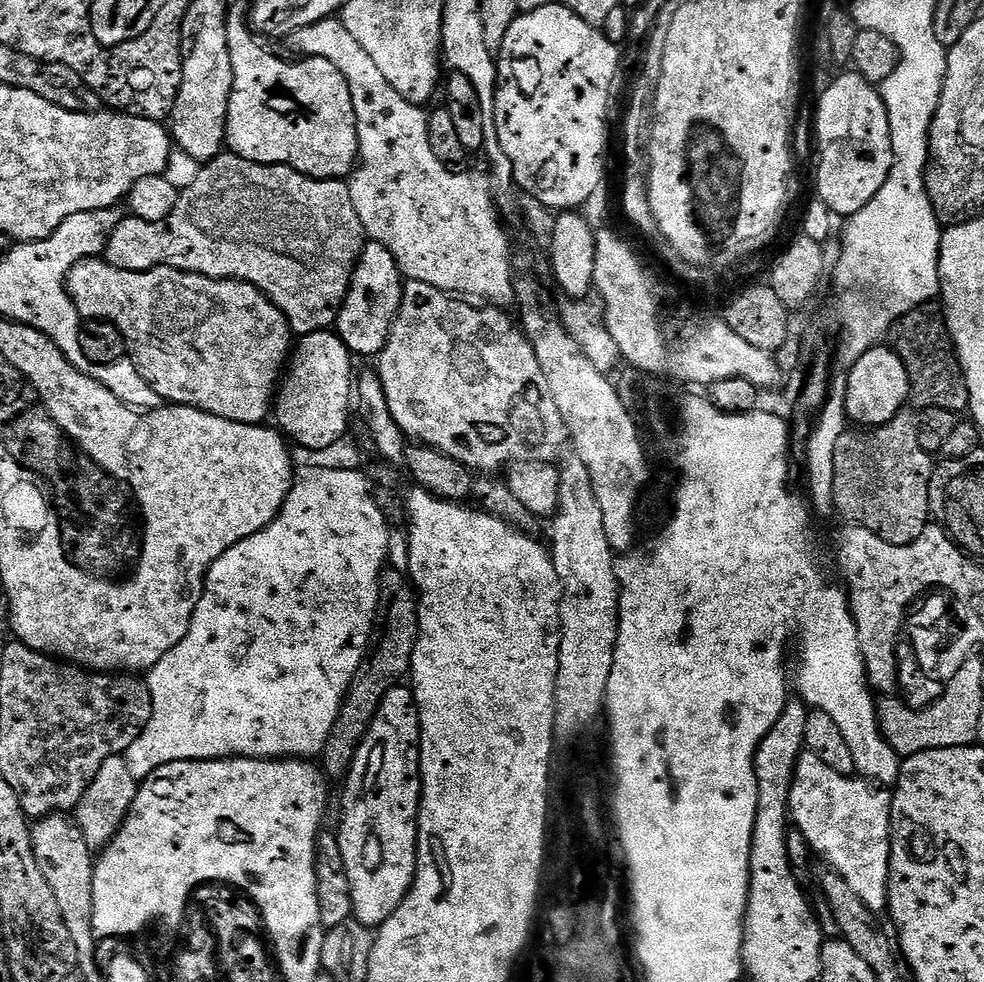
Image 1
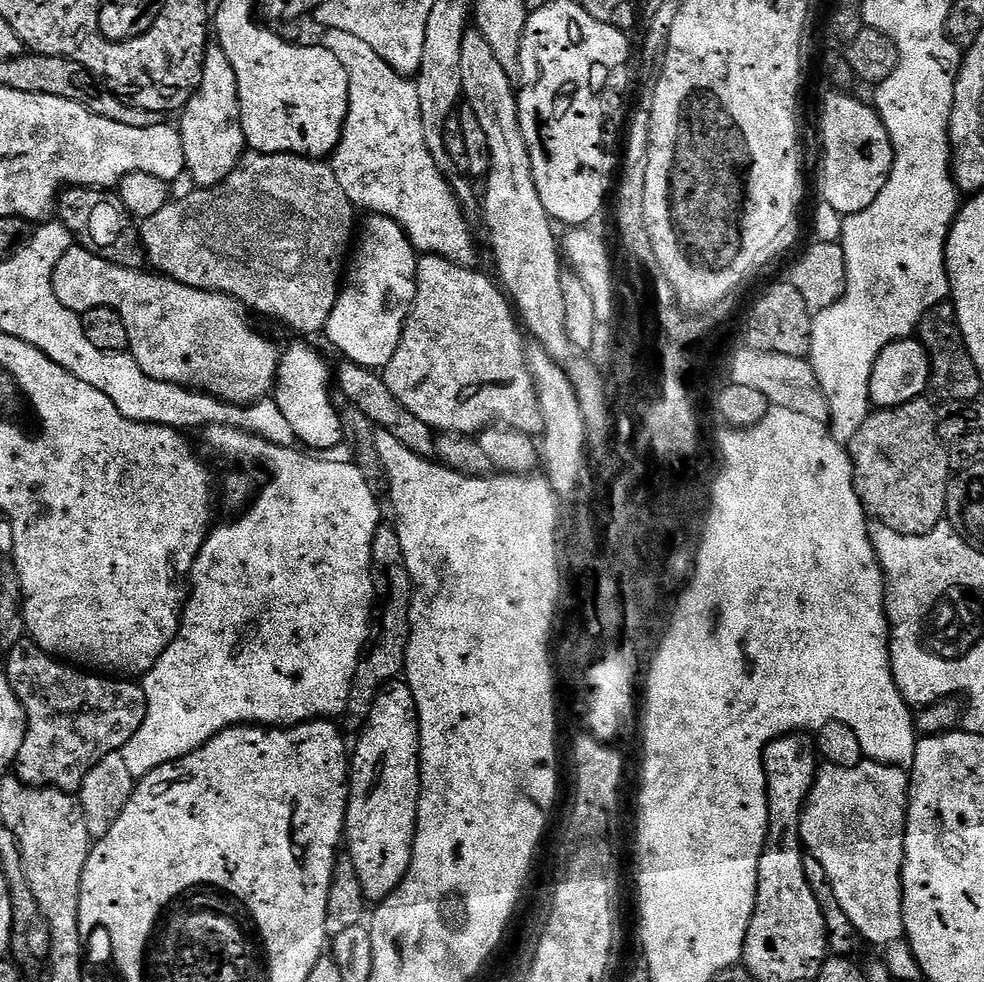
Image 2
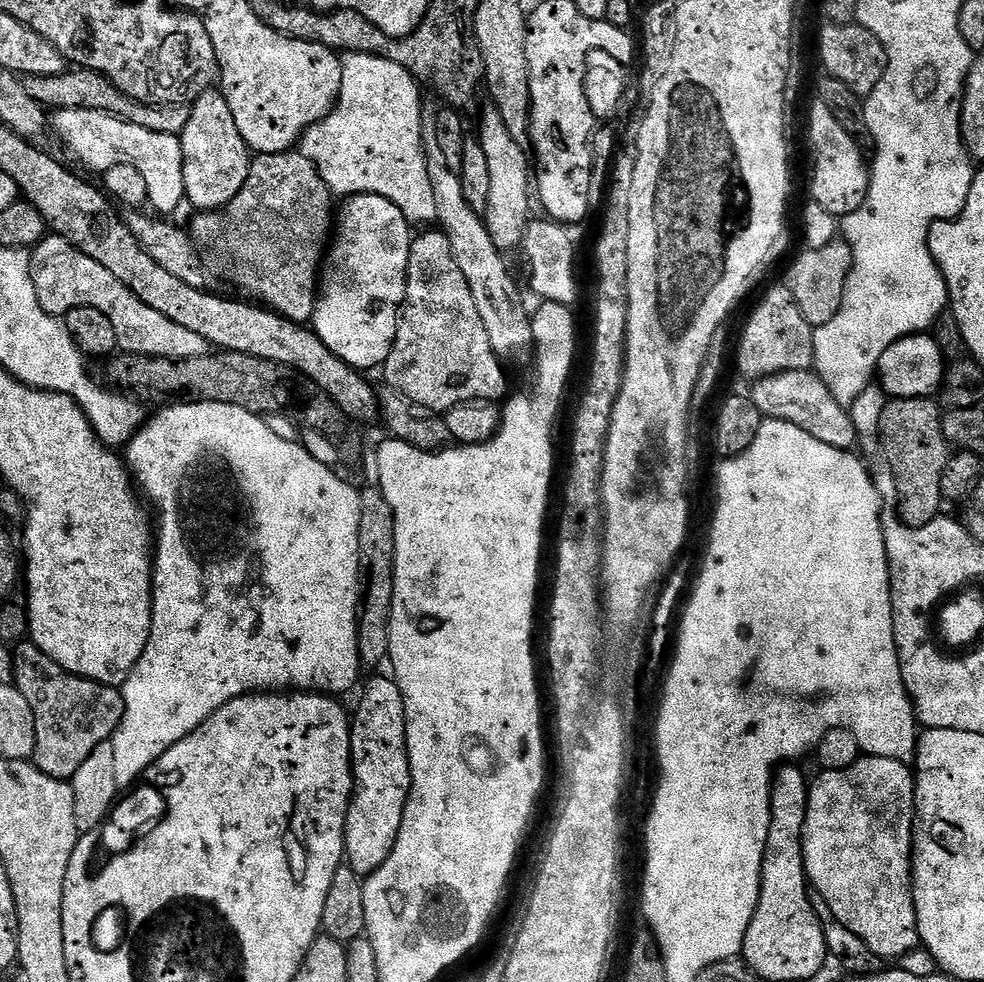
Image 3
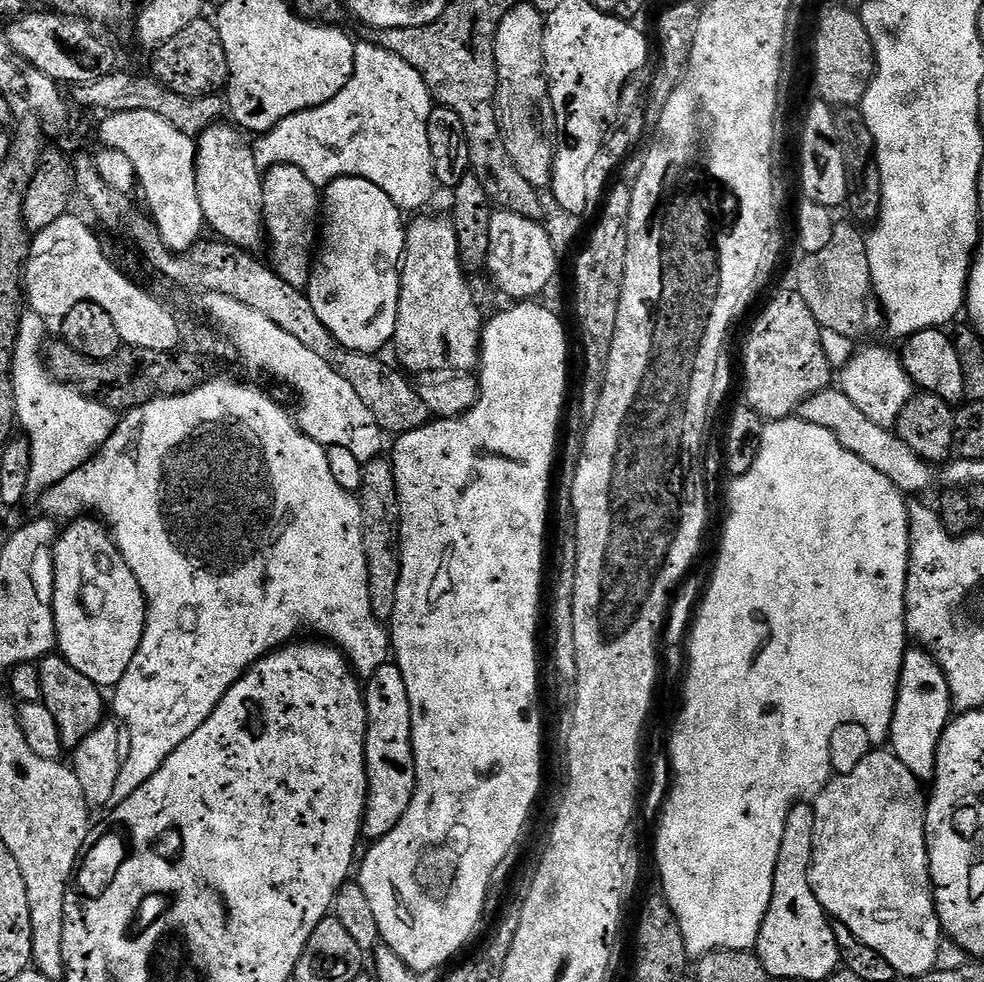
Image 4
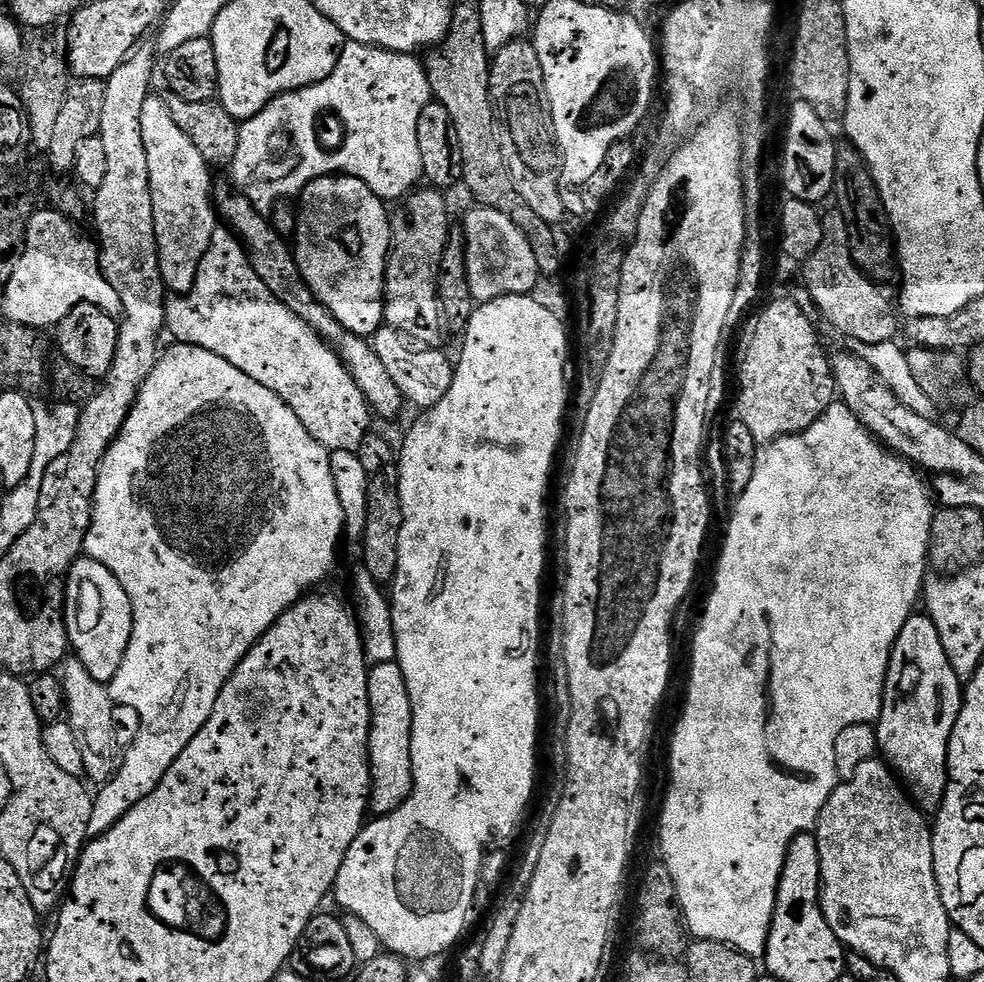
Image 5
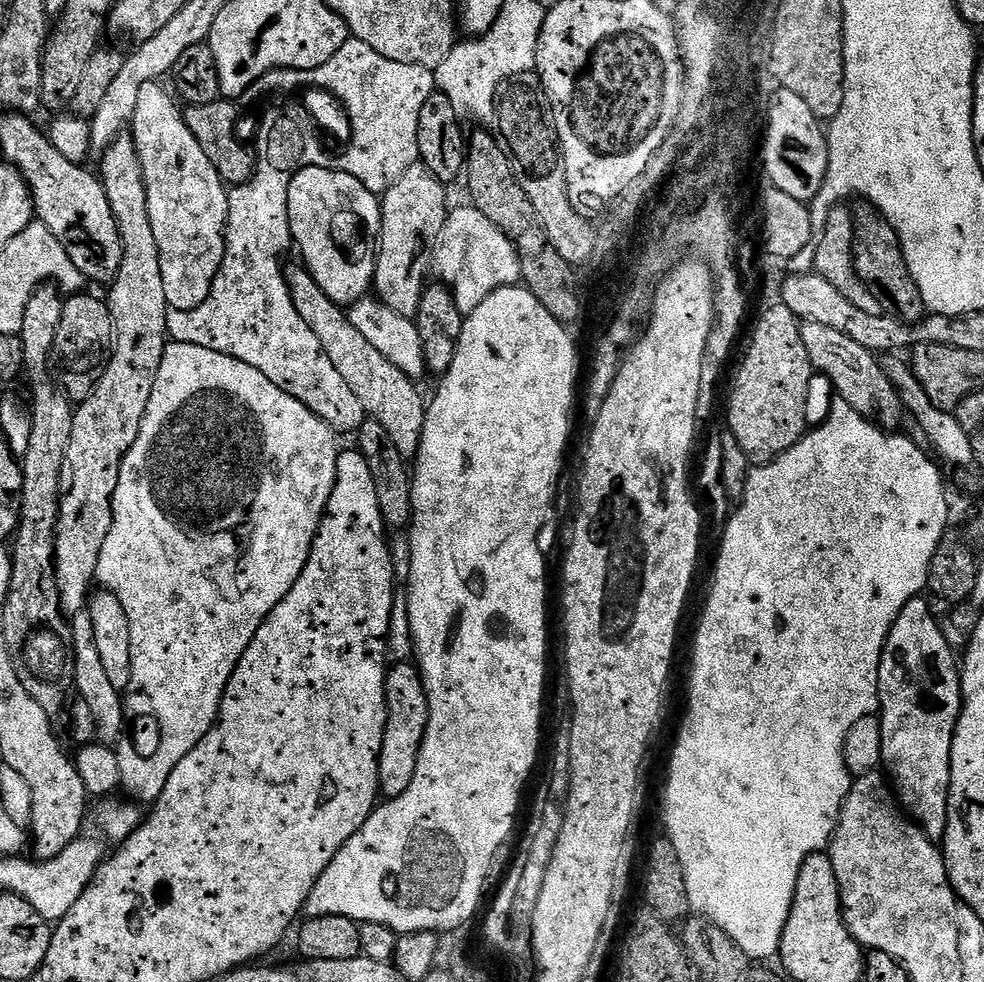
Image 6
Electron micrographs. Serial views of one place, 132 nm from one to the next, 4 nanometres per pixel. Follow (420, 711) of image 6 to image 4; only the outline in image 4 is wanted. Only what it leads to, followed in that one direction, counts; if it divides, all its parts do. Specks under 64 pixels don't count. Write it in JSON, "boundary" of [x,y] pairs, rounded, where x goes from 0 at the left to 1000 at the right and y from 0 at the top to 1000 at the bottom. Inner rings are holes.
{"boundary":[[[391,674],[381,686],[373,689],[372,700],[368,705],[370,725],[374,736],[370,742],[370,787],[373,790],[372,814],[368,830],[368,851],[374,857],[388,854],[400,841],[404,841],[407,831],[413,829],[417,821],[419,805],[423,799],[423,777],[419,771],[419,732],[413,699],[401,675]]]}

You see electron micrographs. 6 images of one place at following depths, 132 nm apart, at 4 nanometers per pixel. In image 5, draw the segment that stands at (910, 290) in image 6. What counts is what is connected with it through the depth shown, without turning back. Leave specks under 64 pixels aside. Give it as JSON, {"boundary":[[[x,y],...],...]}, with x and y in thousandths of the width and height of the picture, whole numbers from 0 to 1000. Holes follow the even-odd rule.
{"boundary":[[[860,141],[850,149],[850,185],[848,188],[849,211],[854,214],[862,231],[863,255],[867,266],[883,285],[899,291],[913,281],[913,261],[909,256],[909,237],[886,174],[874,160],[874,154]]]}

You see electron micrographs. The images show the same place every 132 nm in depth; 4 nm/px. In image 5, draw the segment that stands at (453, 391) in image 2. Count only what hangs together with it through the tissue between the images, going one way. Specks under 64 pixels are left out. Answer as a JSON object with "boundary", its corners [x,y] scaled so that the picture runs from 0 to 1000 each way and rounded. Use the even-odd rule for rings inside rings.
{"boundary":[[[438,189],[428,190],[412,200],[403,211],[408,212],[396,220],[398,249],[394,256],[394,274],[390,280],[390,325],[393,333],[427,352],[446,351],[447,341],[453,338],[443,296],[446,267],[457,239],[455,208],[451,200],[450,195]]]}

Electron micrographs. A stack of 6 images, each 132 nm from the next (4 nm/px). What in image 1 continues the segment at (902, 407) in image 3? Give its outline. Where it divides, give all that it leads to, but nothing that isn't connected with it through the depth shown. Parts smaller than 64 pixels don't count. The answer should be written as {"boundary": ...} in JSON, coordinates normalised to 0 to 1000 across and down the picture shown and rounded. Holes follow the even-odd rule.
{"boundary":[[[920,418],[904,430],[881,438],[860,439],[850,453],[848,475],[849,520],[862,530],[863,535],[884,540],[888,544],[898,542],[902,550],[911,550],[913,555],[926,552],[927,546],[933,546],[939,531],[939,493],[943,491],[943,477],[950,471],[948,463],[943,461],[933,449],[935,441],[934,423]]]}

